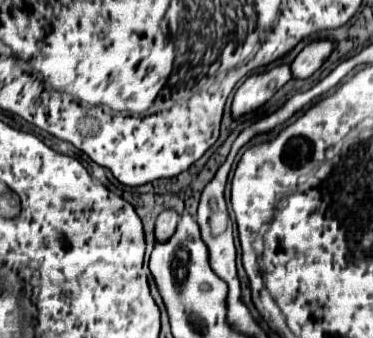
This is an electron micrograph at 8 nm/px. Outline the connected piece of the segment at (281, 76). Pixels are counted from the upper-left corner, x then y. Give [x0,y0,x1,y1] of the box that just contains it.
[231,64,291,120]

